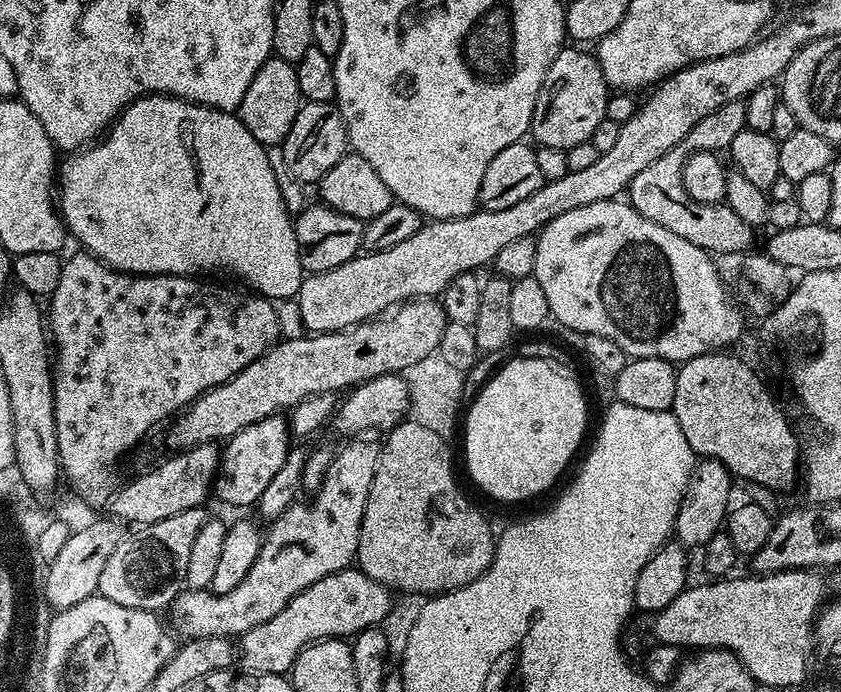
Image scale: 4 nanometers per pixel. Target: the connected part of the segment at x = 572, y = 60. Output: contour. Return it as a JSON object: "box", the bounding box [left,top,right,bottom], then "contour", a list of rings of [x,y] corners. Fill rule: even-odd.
{"box":[531,46,610,150],"contour":[[[580,46],[561,48],[546,74],[538,102],[534,106],[531,139],[541,148],[565,150],[589,143],[598,122],[608,115],[609,99],[610,89],[595,55]]]}

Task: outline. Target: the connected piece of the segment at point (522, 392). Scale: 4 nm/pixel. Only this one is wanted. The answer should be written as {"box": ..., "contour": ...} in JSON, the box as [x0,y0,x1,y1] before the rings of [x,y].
{"box":[462,356,588,504],"contour":[[[516,356],[509,364],[504,364],[488,380],[488,385],[476,396],[476,401],[472,405],[467,405],[468,417],[463,417],[462,430],[464,426],[464,464],[468,467],[468,476],[485,492],[488,496],[493,496],[496,500],[505,500],[512,504],[515,500],[528,500],[531,496],[539,494],[543,488],[548,488],[552,480],[560,476],[560,469],[567,466],[572,460],[572,455],[580,448],[580,443],[584,440],[584,431],[588,428],[588,400],[584,397],[584,392],[580,389],[580,384],[576,381],[576,376],[568,372],[564,364],[559,364],[559,359],[547,360],[546,358],[526,358]]]}

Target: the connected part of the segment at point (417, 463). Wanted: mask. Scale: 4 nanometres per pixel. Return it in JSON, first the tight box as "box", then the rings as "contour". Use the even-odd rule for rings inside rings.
{"box":[355,418,496,594],"contour":[[[405,418],[387,433],[384,444],[379,445],[380,457],[376,460],[376,469],[374,470],[374,482],[370,482],[370,494],[366,498],[366,510],[362,514],[360,523],[360,537],[358,537],[357,552],[355,563],[361,572],[364,572],[374,582],[384,584],[390,590],[400,592],[428,592],[424,594],[439,594],[441,592],[453,592],[455,588],[466,586],[474,582],[492,564],[492,559],[496,553],[496,536],[492,528],[488,525],[488,520],[464,497],[462,489],[456,485],[456,476],[452,473],[452,452],[448,449],[449,441],[443,436],[434,434],[431,430],[426,430],[418,422],[411,418]]]}

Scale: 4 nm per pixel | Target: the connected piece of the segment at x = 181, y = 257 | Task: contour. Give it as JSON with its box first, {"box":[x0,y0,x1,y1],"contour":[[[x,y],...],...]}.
{"box":[58,94,306,302],"contour":[[[153,94],[150,96],[139,96],[133,104],[128,104],[123,112],[112,121],[110,127],[95,142],[71,153],[65,155],[58,164],[58,211],[60,218],[69,237],[72,236],[80,243],[79,247],[90,256],[96,256],[103,264],[108,264],[116,272],[130,272],[134,276],[191,276],[193,278],[203,277],[203,272],[221,272],[224,276],[233,276],[236,280],[241,280],[241,285],[247,286],[253,293],[267,296],[273,302],[280,300],[291,301],[300,290],[300,282],[304,279],[306,273],[300,264],[300,255],[298,254],[298,238],[296,237],[296,226],[293,213],[289,212],[286,202],[282,202],[282,190],[278,190],[278,178],[274,178],[274,170],[270,166],[268,157],[268,148],[246,130],[246,126],[240,121],[239,115],[231,112],[219,112],[217,108],[208,108],[205,104],[193,104],[190,100],[180,100],[177,96],[162,96]]]}

